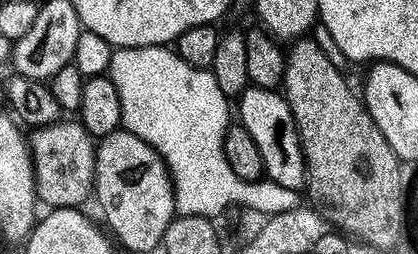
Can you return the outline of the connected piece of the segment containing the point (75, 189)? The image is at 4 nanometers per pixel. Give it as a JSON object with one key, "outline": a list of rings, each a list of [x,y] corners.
{"outline":[[[67,118],[61,119],[59,122],[49,125],[45,128],[33,128],[27,133],[26,139],[28,141],[28,150],[31,153],[32,159],[32,175],[36,181],[36,199],[42,205],[45,204],[45,209],[51,210],[54,208],[80,208],[84,206],[84,203],[89,203],[90,197],[93,195],[92,191],[92,179],[96,173],[96,145],[97,141],[90,135],[90,133],[84,128],[84,125],[77,122],[75,119],[67,120]]]}

